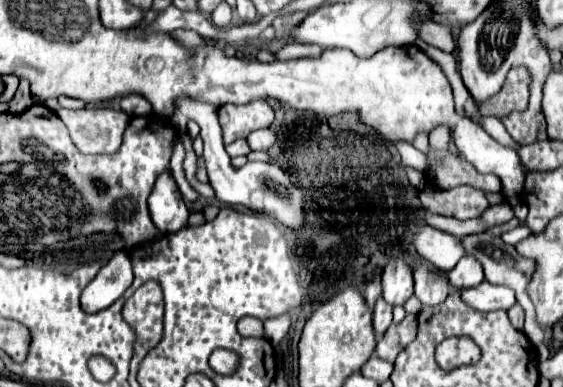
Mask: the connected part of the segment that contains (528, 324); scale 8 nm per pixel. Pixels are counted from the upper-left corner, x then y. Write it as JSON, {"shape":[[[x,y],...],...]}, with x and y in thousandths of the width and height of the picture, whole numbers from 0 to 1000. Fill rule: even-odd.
{"shape":[[[849,602],[849,607],[838,607],[838,612],[821,612],[817,623],[821,623],[828,654],[842,654],[845,669],[856,680],[860,711],[863,711],[863,721],[870,731],[899,736],[899,742],[913,747],[917,775],[931,793],[933,804],[931,863],[948,894],[963,886],[968,879],[966,860],[952,832],[948,788],[941,778],[941,767],[938,767],[938,752],[934,752],[934,742],[938,742],[938,731],[945,721],[945,705],[952,700],[952,674],[945,674],[938,664],[924,664],[924,654],[909,633],[892,628],[892,618],[881,612],[877,602]]]}

